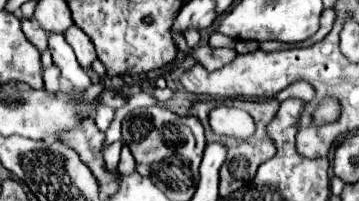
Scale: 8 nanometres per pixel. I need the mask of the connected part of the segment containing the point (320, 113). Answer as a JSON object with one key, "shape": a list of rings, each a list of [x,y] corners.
{"shape":[[[324,99],[320,101],[320,105],[316,107],[316,111],[312,113],[312,121],[316,125],[324,125],[324,123],[332,123],[340,117],[340,101],[338,99]]]}

